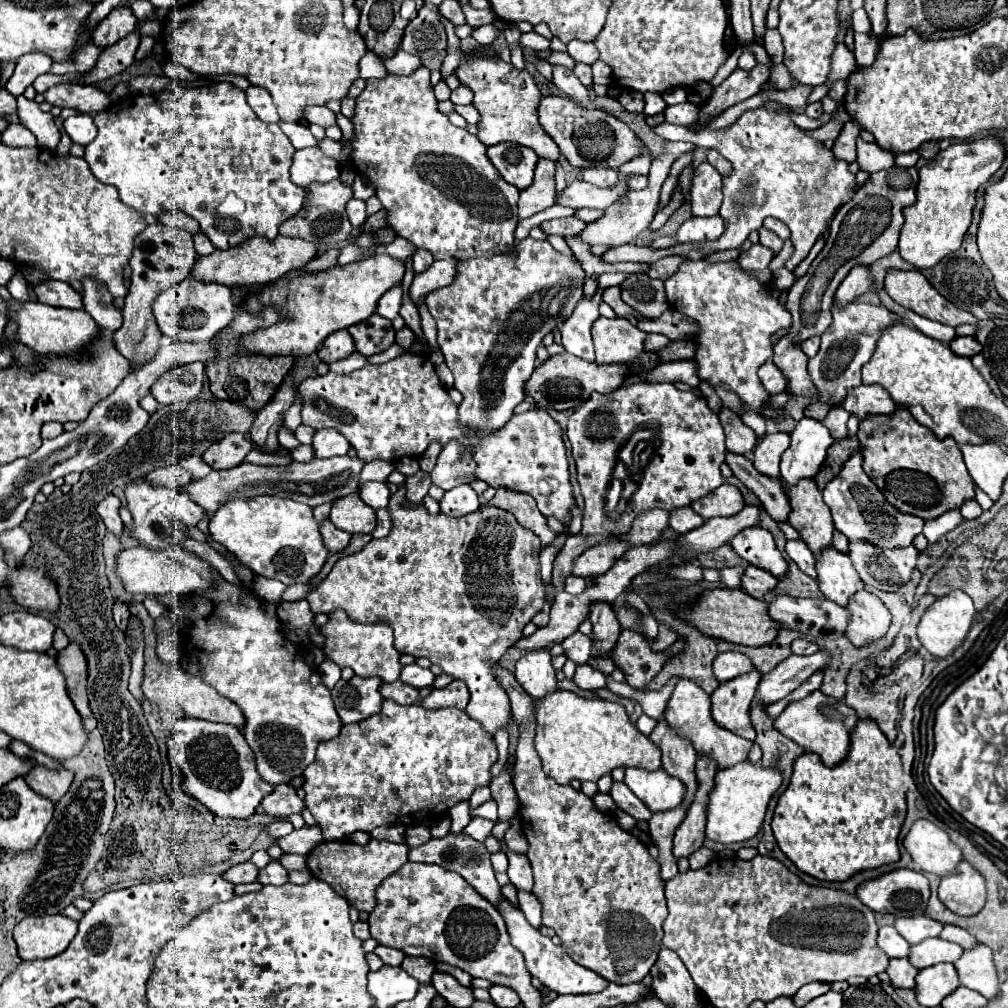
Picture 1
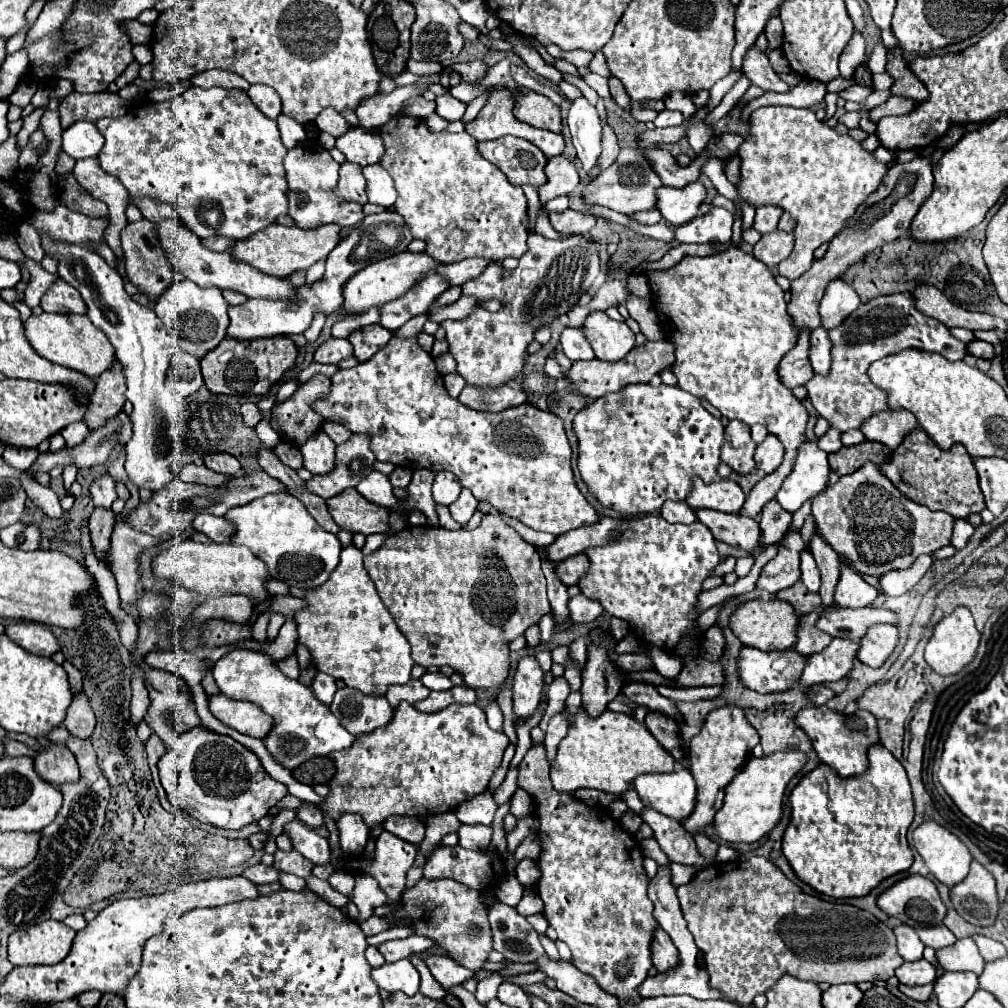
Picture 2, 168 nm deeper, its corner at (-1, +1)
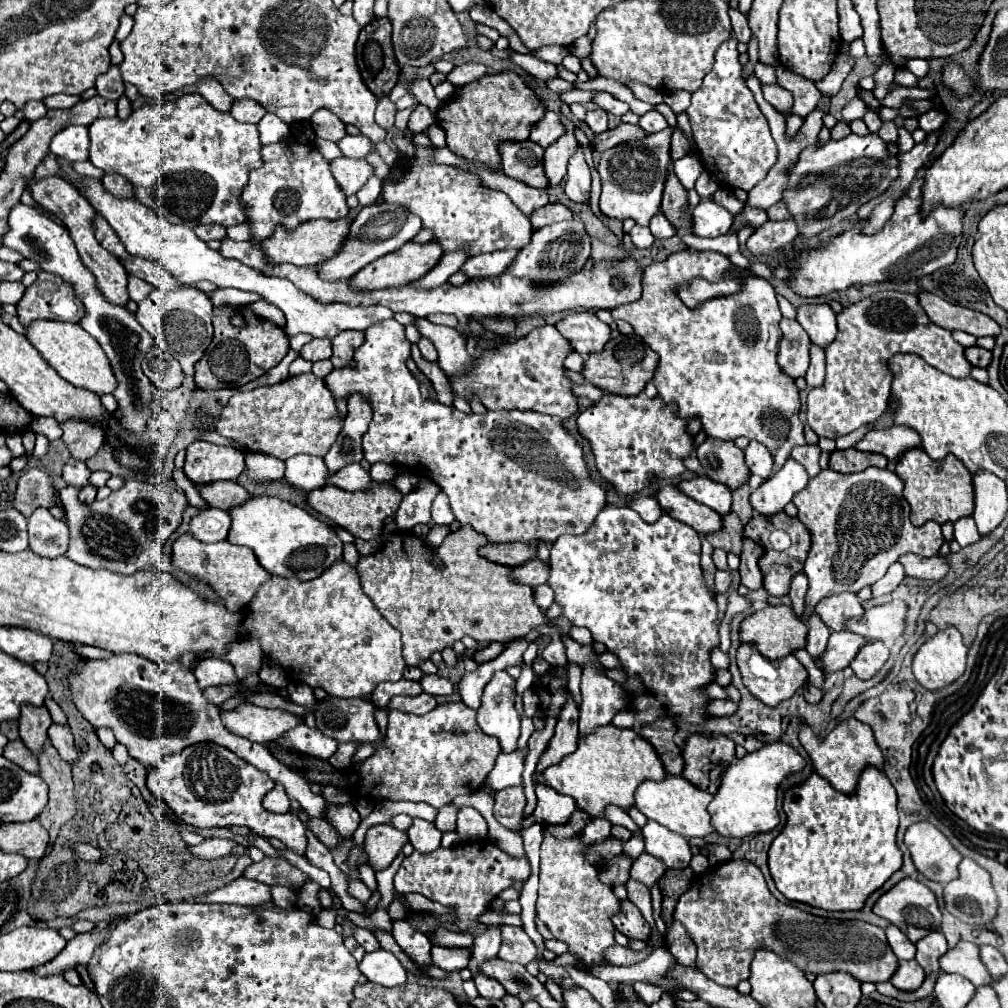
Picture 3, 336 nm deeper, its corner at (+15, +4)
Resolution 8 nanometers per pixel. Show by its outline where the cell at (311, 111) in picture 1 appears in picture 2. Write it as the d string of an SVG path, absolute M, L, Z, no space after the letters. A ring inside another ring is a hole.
M332 108L322 110L320 116L316 118L316 124L318 124L318 128L322 132L332 134L334 138L338 138L338 136L342 136L342 134L346 134L350 130L350 124L344 120L344 116L340 112L332 110Z

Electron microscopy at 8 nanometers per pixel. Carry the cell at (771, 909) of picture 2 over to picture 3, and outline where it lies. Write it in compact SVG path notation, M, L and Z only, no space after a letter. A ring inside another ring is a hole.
M746 859L724 861L716 867L710 867L710 871L694 877L690 889L682 893L676 901L674 921L684 925L684 929L688 931L688 935L698 947L696 969L702 971L708 979L724 987L736 987L740 981L750 977L750 963L758 949L774 951L782 959L788 959L790 963L800 967L804 973L822 975L822 973L844 971L844 973L850 973L858 981L872 981L872 983L888 981L898 967L898 959L888 947L884 929L870 925L866 921L856 921L856 919L838 921L838 919L818 917L790 903L780 903L770 893L762 871Z

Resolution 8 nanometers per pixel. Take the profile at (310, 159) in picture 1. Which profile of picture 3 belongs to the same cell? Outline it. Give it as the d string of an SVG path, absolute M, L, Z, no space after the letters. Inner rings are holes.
M297 142L264 145L262 159L264 159L264 165L250 173L248 187L244 187L244 193L242 193L244 203L248 203L248 221L252 223L252 239L256 239L256 241L266 239L274 231L274 225L278 225L278 223L284 225L286 229L292 229L310 219L332 219L334 221L334 219L344 219L348 215L346 195L336 185L330 169L328 169L328 161L316 151L314 145Z

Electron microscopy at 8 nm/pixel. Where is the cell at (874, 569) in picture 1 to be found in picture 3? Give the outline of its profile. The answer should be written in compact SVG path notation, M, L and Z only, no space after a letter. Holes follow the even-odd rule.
M894 563L894 565L886 571L886 575L872 585L872 595L874 595L874 597L880 597L880 595L886 595L886 593L892 593L892 591L902 583L904 577L906 577L906 573L904 573L902 563Z

